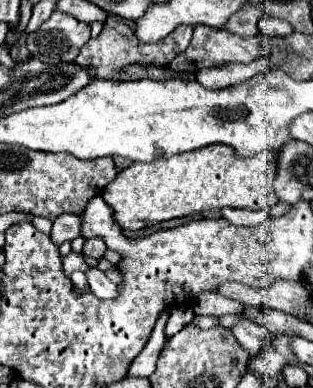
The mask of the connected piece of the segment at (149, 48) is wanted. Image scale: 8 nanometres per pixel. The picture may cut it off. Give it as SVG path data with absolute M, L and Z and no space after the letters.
M106 21L104 29L100 31L98 37L90 39L82 49L80 55L76 57L78 65L92 65L96 69L98 77L110 77L116 69L128 65L128 63L152 63L152 65L168 65L172 61L172 57L180 55L192 37L192 27L190 25L178 25L168 37L164 37L164 41L158 43L140 43L136 41L132 29L124 23L116 23L116 21Z

